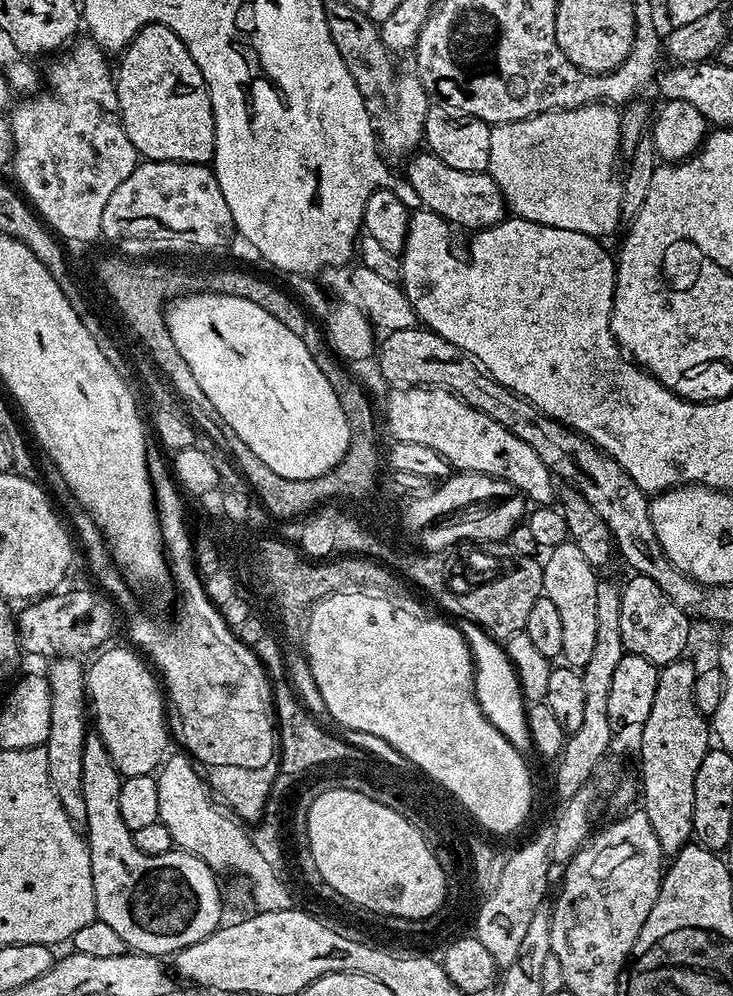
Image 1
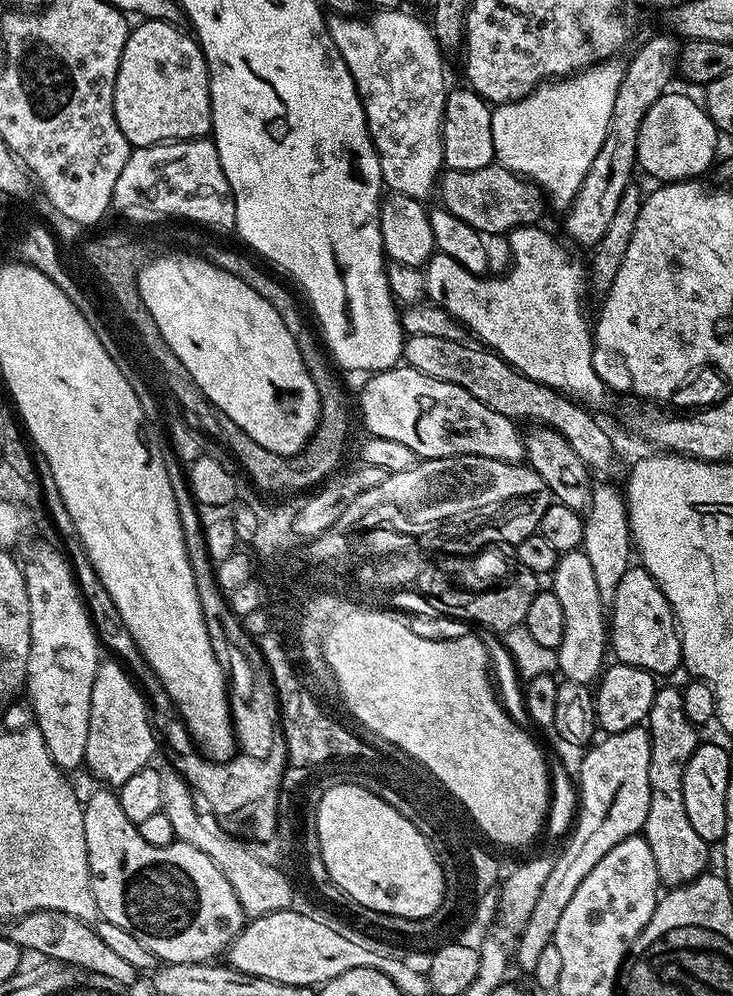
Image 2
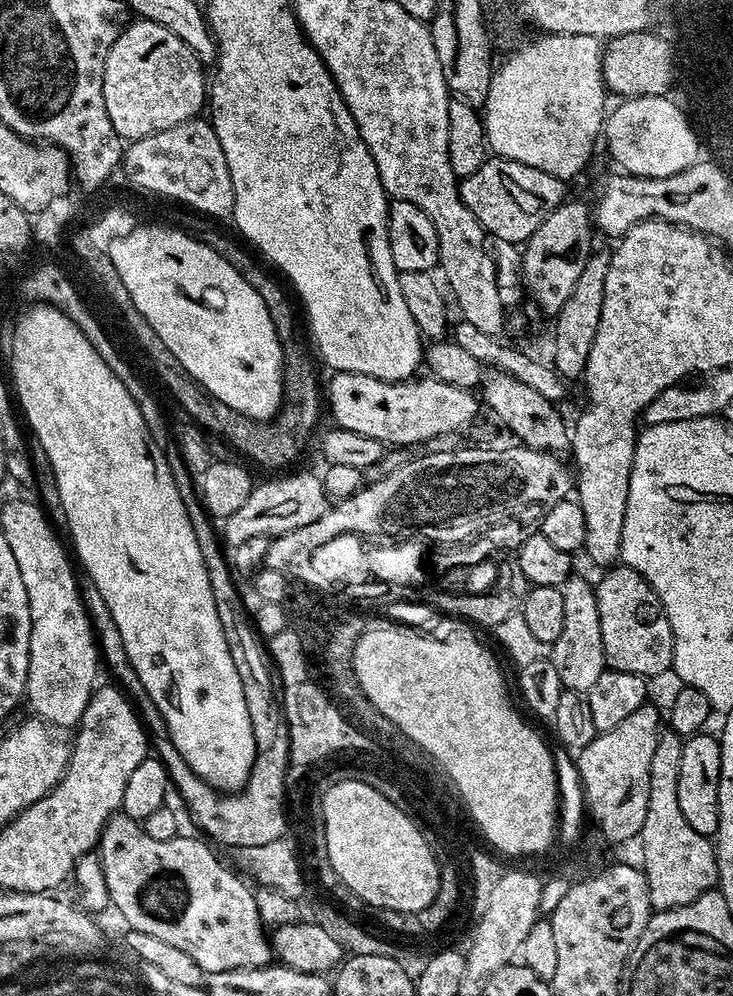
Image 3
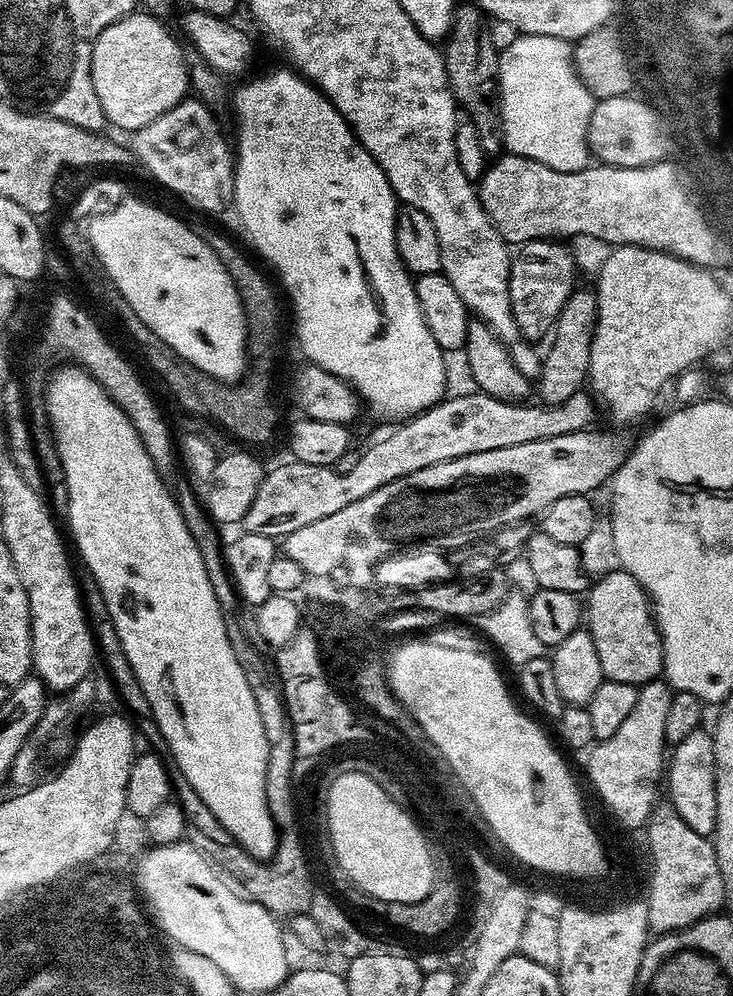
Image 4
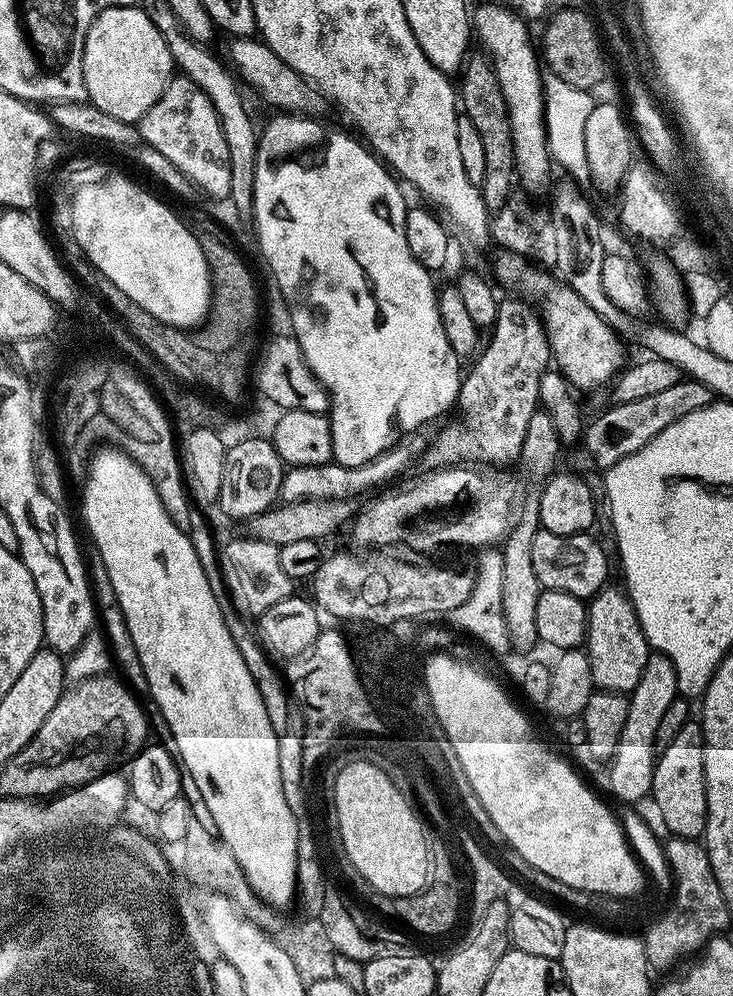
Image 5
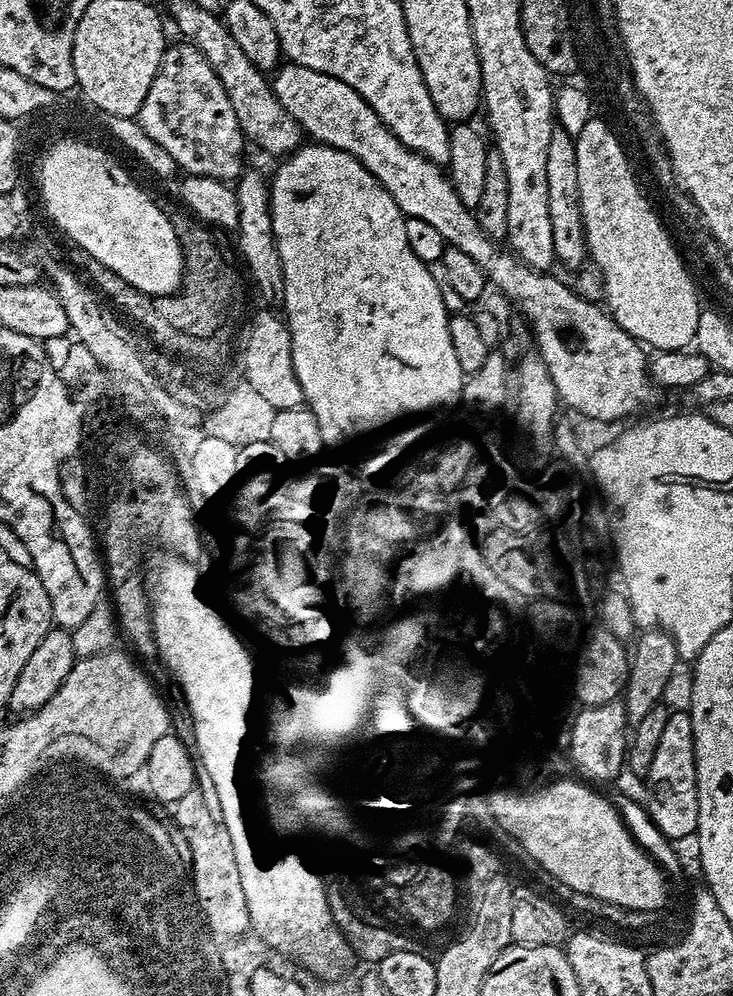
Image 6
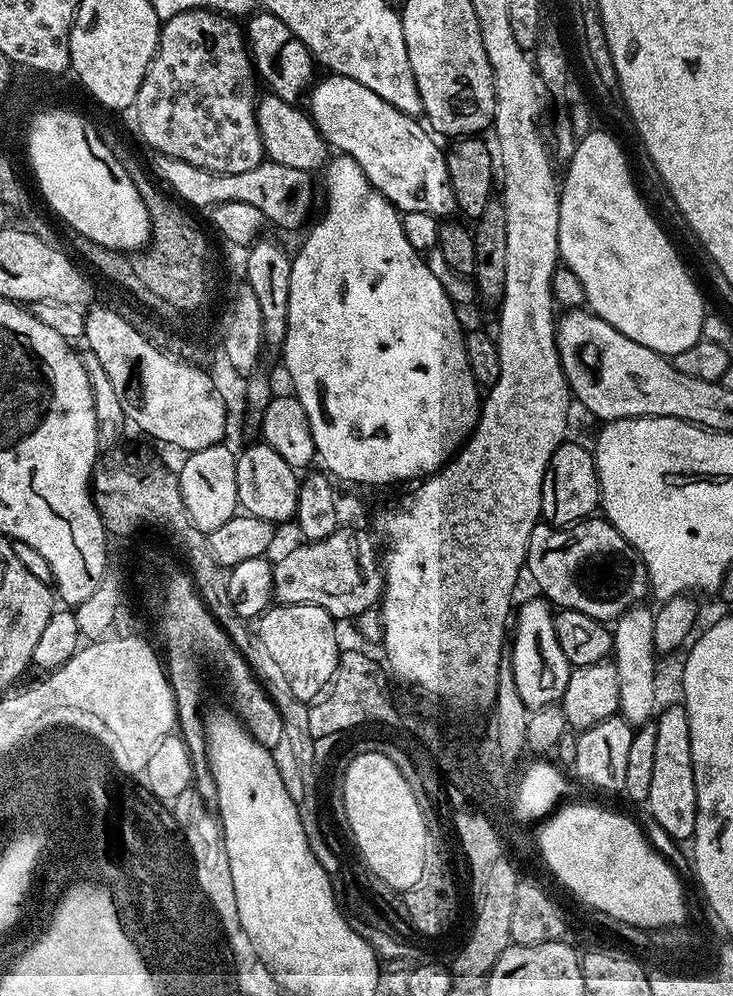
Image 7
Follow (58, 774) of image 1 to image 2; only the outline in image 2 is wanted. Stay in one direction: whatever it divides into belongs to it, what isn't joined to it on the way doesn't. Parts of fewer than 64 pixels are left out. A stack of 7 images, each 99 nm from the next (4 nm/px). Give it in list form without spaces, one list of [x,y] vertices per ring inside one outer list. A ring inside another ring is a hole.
[[[40,544],[30,549],[28,564],[23,565],[26,594],[30,598],[30,658],[26,700],[32,710],[35,731],[46,738],[50,758],[54,758],[61,772],[71,774],[79,764],[81,767],[85,763],[84,755],[88,745],[86,734],[90,734],[90,694],[94,690],[96,671],[102,663],[102,645],[96,639],[96,630],[88,616],[88,609],[80,599],[80,589],[76,586],[67,555],[59,547],[56,548]]]

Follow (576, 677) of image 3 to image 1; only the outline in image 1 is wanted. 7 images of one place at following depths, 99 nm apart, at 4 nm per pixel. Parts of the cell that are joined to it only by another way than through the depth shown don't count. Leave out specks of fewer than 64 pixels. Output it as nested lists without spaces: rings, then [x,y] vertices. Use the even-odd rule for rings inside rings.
[[[571,542],[559,544],[547,553],[544,565],[544,595],[554,602],[562,622],[562,650],[560,656],[567,667],[582,670],[590,662],[598,634],[597,569],[586,562],[582,550]]]

